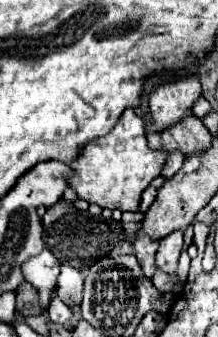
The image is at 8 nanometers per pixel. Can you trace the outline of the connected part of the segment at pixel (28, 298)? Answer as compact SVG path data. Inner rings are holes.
M25 283L17 289L17 309L23 315L39 315L39 301L37 301L37 291L33 289L33 285Z

